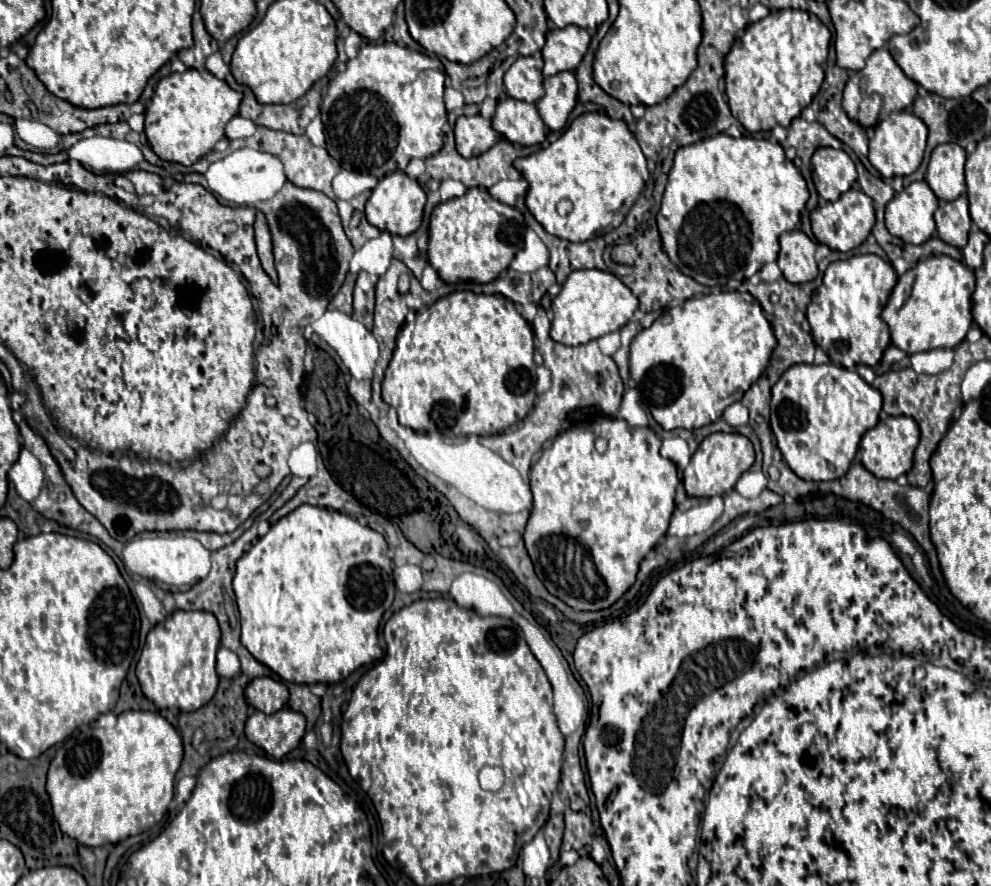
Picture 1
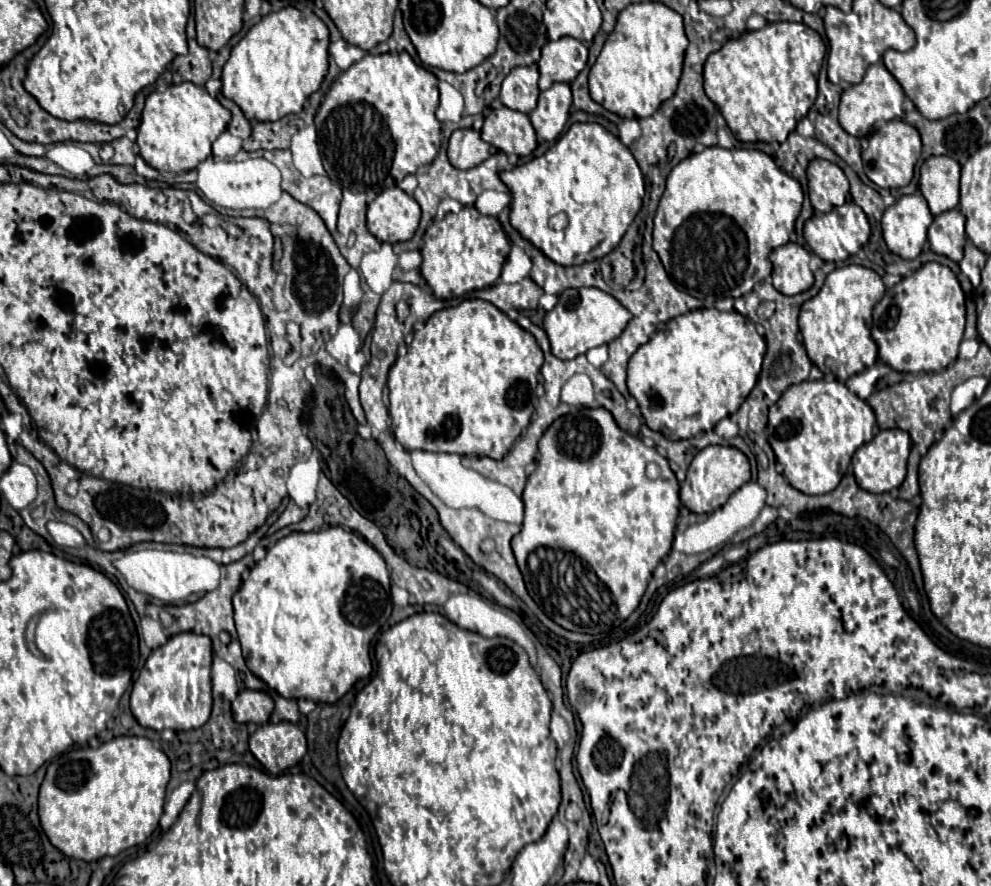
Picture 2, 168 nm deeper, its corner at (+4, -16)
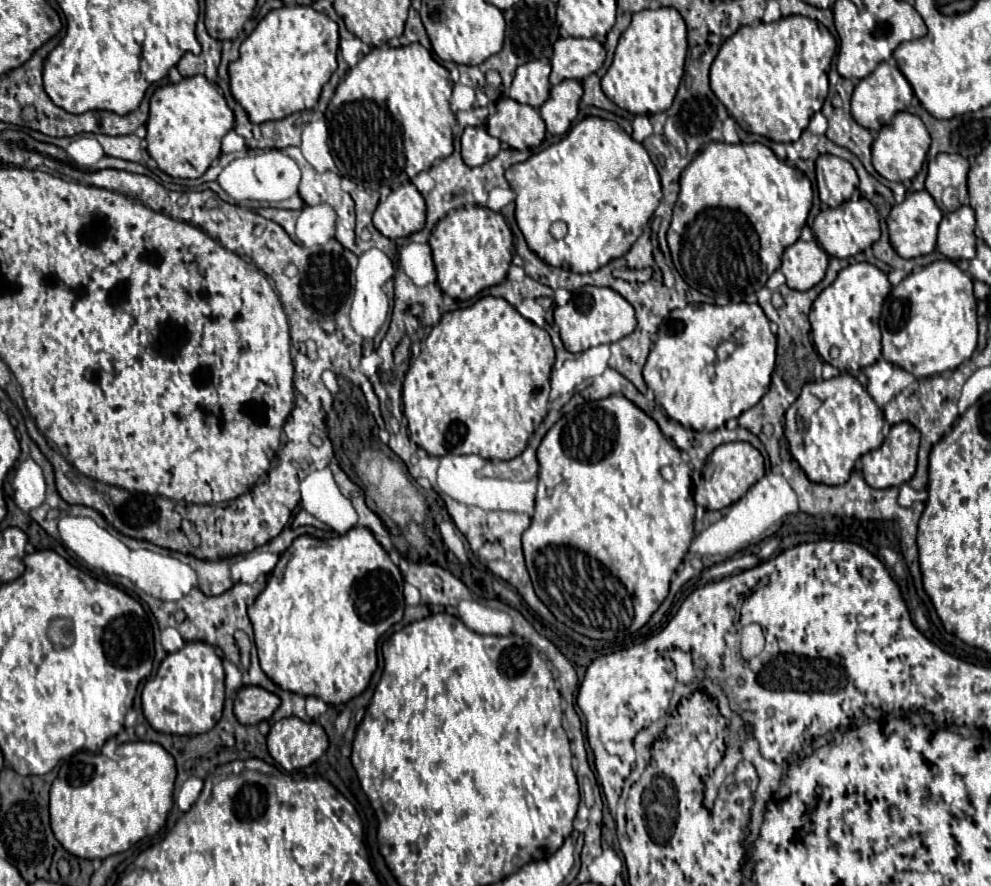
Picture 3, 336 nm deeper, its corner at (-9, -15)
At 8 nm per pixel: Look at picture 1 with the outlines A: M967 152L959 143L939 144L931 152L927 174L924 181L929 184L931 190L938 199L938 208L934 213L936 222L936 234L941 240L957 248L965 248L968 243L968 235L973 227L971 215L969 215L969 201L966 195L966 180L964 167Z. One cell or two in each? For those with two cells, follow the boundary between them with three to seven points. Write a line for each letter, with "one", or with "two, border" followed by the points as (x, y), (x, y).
A: two, border (965, 195), (959, 195), (950, 200), (938, 201)

